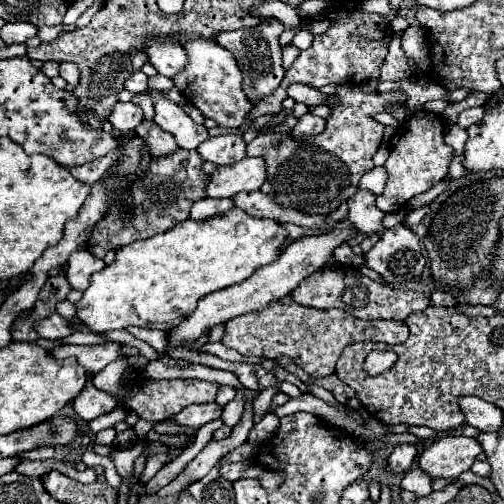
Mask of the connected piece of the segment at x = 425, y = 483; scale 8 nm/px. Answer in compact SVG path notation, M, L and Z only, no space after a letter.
M420 468L405 473L401 480L401 488L412 491L417 497L423 497L433 492L431 479Z

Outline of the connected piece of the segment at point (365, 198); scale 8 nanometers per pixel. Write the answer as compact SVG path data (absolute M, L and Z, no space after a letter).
M357 190L355 196L351 196L347 200L349 220L363 234L375 234L381 230L381 218L385 214L375 206L375 198L377 198L377 194L373 194L369 190Z

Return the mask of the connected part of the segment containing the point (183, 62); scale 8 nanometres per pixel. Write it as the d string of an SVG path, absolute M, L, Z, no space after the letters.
M151 40L151 42L145 44L145 50L149 54L151 64L163 76L173 78L175 74L183 72L183 68L187 66L187 52L181 46L173 44L173 42Z

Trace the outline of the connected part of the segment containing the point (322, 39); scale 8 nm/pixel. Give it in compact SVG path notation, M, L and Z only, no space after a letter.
M347 2L333 6L327 12L331 12L331 18L335 24L327 32L315 36L311 48L301 52L299 58L287 70L279 92L275 92L267 100L259 102L246 116L247 121L253 121L266 114L280 113L283 110L282 102L288 97L287 86L293 82L301 82L311 88L323 88L323 86L335 84L335 82L337 84L359 84L359 82L371 80L371 78L379 78L379 68L387 56L389 42L391 42L391 38L389 38L391 28L383 24L383 16L379 16L379 14L363 16L359 10L347 10Z

